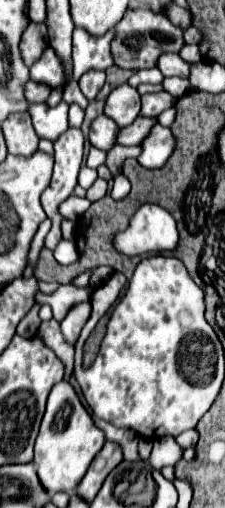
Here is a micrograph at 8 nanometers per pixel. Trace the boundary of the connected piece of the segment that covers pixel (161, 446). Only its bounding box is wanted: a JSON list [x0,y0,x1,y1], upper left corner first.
[150,436,184,468]

